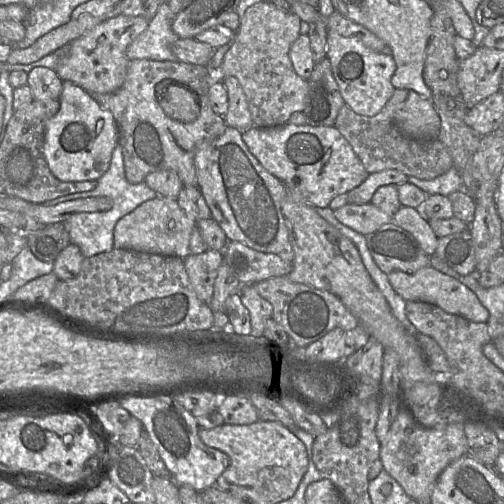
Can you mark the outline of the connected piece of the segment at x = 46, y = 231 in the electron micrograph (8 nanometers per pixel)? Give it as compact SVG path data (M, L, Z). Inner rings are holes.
M62 222L26 234L26 245L43 262L54 262L70 243L69 233Z

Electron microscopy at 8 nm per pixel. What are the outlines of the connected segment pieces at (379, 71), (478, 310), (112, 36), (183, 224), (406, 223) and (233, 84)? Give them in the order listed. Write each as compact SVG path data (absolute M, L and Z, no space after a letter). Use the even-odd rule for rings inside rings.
M327 30L327 57L345 104L359 115L367 117L377 115L395 91L391 84L391 78L396 71L393 57L374 52L356 37L344 37L329 30Z
M430 265L409 274L393 271L388 274L388 280L394 291L406 302L425 302L438 306L449 314L461 316L475 323L488 322L489 312L468 287Z
M119 14L102 21L81 37L71 41L61 52L54 69L63 82L71 82L88 93L107 94L118 90L124 83L130 60L126 50L133 40L149 25L142 15Z
M158 195L118 220L113 233L113 245L116 249L129 249L184 259L190 254L190 236L196 226L196 221L180 208L177 200Z
M401 206L393 214L392 219L392 222L409 232L416 239L422 250L429 257L435 254L438 238L431 229L429 222L424 220L416 209Z
M233 76L221 77L220 80L228 95L228 110L223 117L226 125L238 129L241 133L250 129L254 124L240 83Z

